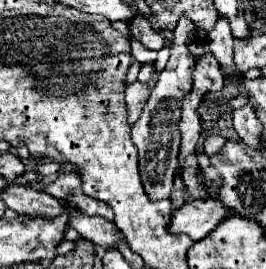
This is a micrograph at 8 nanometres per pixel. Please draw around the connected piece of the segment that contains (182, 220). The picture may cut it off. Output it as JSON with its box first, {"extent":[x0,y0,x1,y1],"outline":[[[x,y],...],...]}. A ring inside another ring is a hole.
{"extent":[167,198,229,240],"outline":[[[213,198],[207,200],[191,200],[183,206],[175,208],[175,214],[171,216],[171,222],[167,230],[171,234],[187,234],[191,240],[205,238],[225,216],[229,210]]]}

